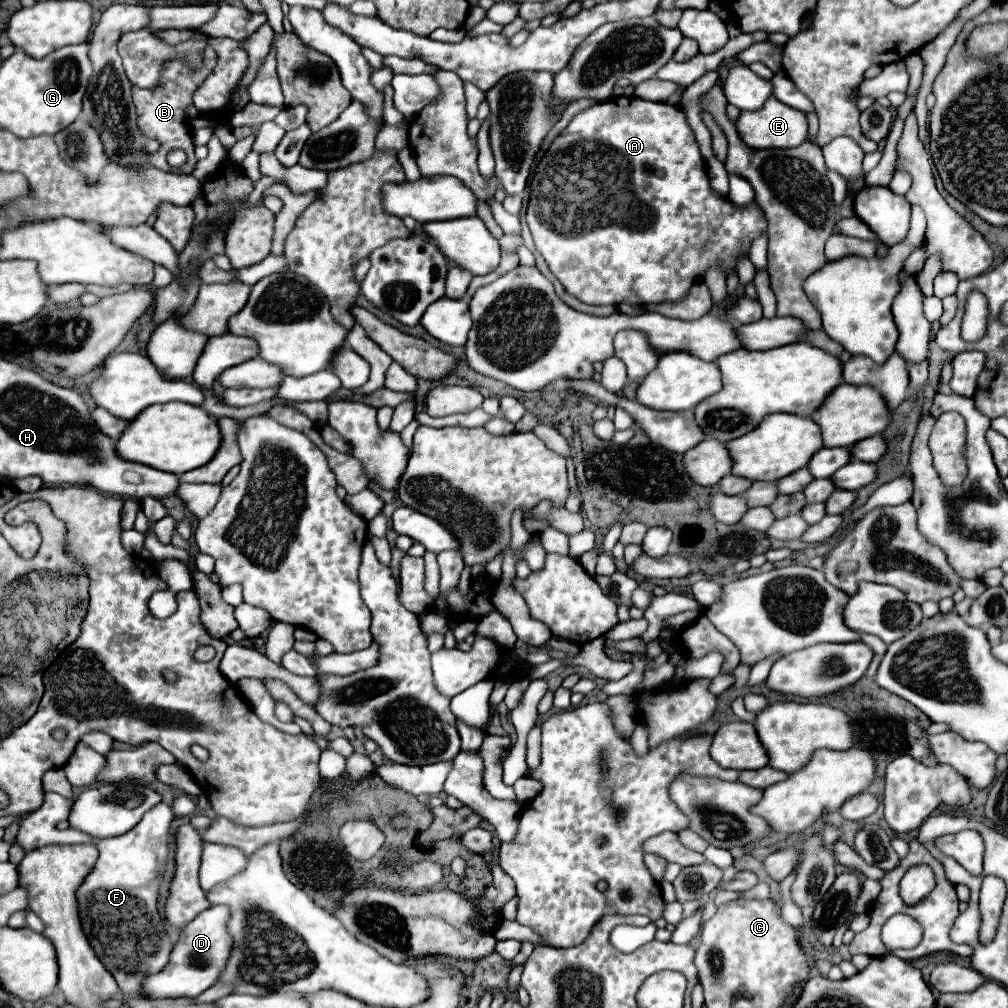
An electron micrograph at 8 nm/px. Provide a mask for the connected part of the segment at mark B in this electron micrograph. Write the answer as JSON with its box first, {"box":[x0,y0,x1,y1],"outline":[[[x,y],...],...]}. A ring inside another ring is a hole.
{"box":[133,44,217,174],"outline":[[[207,44],[205,46],[205,64],[197,74],[187,74],[183,64],[173,62],[173,64],[169,64],[169,74],[165,74],[165,84],[161,88],[157,88],[155,92],[133,86],[133,102],[137,108],[137,126],[141,128],[143,136],[159,142],[159,150],[155,154],[149,154],[149,158],[147,158],[151,166],[169,170],[169,172],[177,172],[177,174],[191,174],[195,170],[197,156],[195,156],[195,144],[193,144],[193,130],[191,130],[189,120],[185,120],[185,108],[193,104],[193,88],[197,88],[197,84],[201,84],[201,80],[205,80],[205,76],[209,76],[209,70],[213,72],[215,64],[217,64],[217,54]],[[175,148],[185,150],[189,156],[189,162],[183,168],[171,168],[165,160],[167,152],[171,152]]]}

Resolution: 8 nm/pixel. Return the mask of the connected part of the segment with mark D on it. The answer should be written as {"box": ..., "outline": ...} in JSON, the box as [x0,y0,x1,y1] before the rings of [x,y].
{"box":[143,904,233,998],"outline":[[[223,904],[207,908],[193,922],[189,922],[181,930],[181,936],[171,952],[169,964],[159,974],[151,974],[145,978],[143,994],[149,998],[179,998],[179,996],[195,998],[207,988],[211,988],[225,970],[229,950],[233,950],[233,938],[229,936],[227,922],[229,922],[229,908]]]}

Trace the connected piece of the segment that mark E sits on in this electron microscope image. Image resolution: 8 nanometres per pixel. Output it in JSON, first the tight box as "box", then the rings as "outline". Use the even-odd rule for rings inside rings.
{"box":[737,98,807,148],"outline":[[[769,98],[769,102],[765,102],[765,106],[757,112],[741,112],[739,120],[737,120],[737,132],[741,136],[741,140],[749,146],[749,148],[795,148],[797,144],[803,144],[807,140],[807,116],[783,102],[779,102],[777,98]]]}

